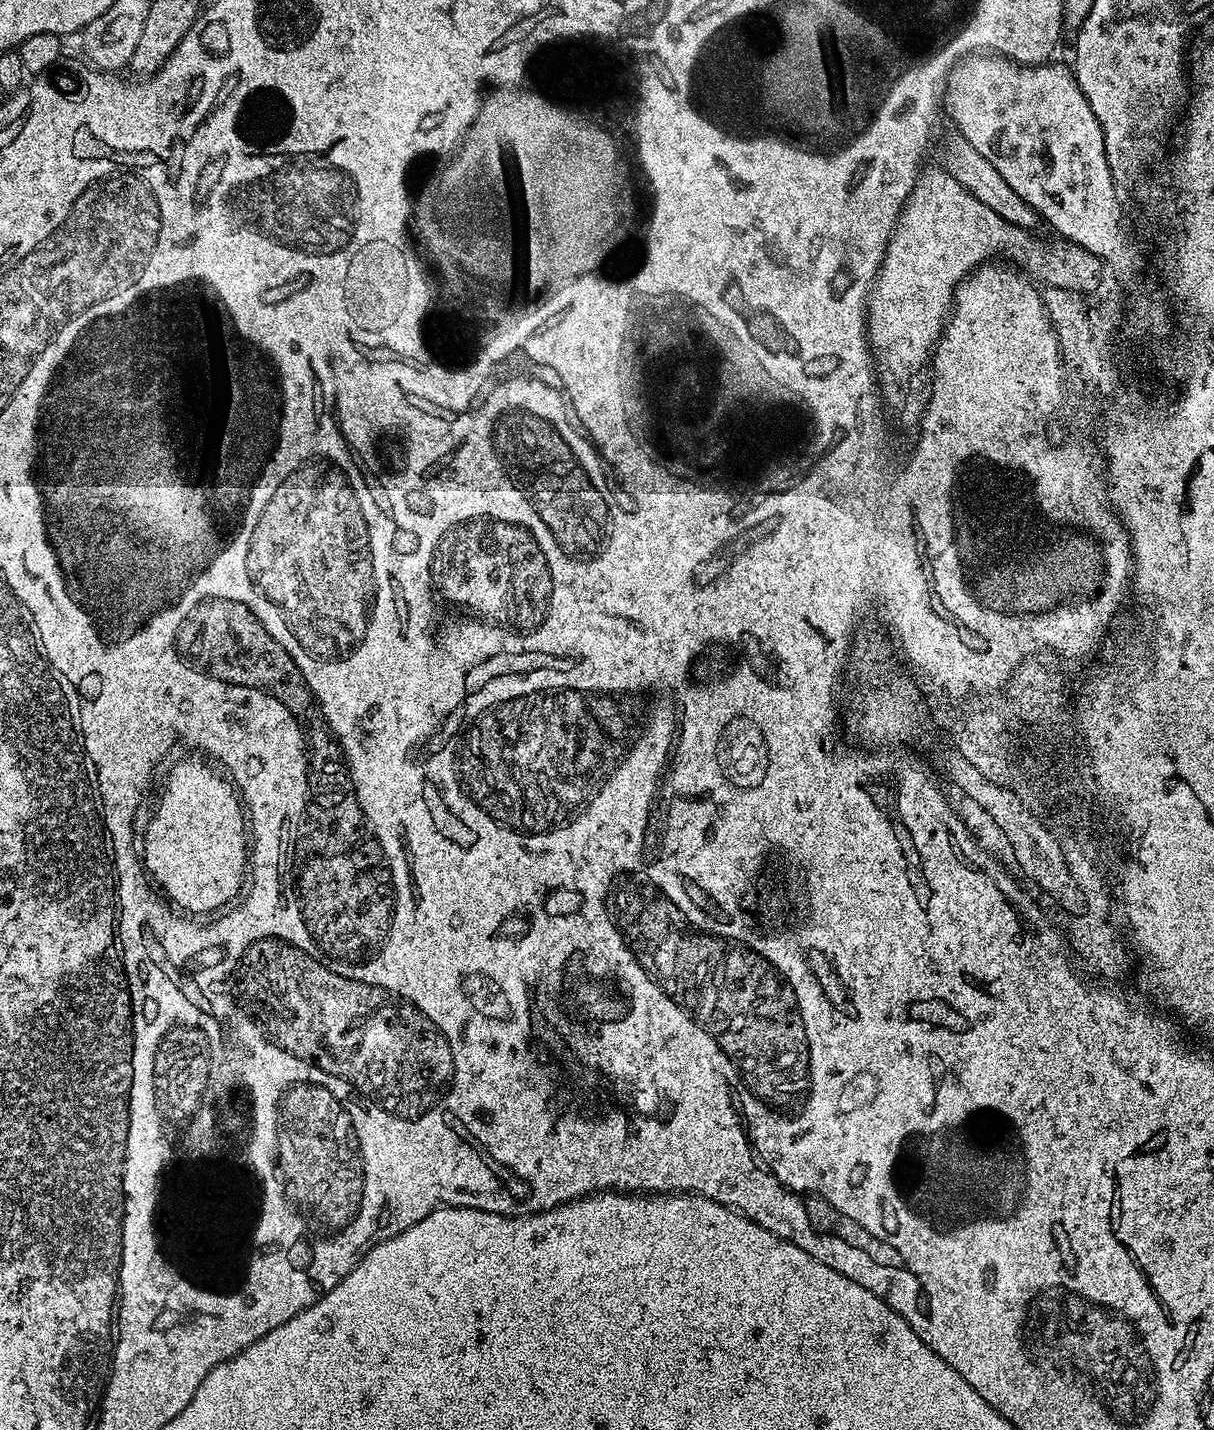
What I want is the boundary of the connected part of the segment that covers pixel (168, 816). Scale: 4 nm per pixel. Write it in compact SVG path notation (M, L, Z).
M188 754L185 760L178 761L169 770L164 780L164 789L156 800L156 809L144 828L144 836L142 832L142 863L145 873L151 883L184 914L216 914L231 905L245 887L246 869L250 864L250 828L246 823L246 808L242 797L227 775L219 776L207 763L211 764L199 755Z

